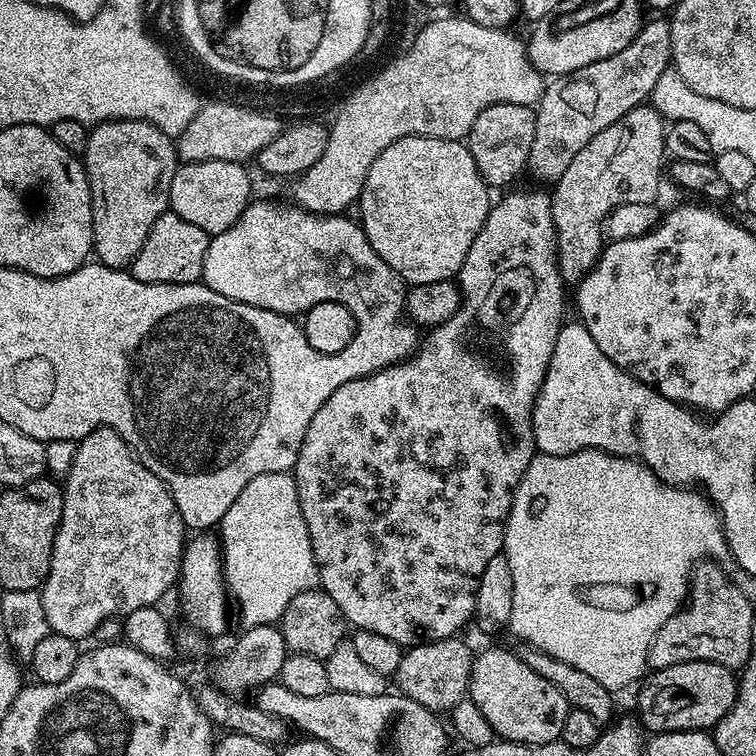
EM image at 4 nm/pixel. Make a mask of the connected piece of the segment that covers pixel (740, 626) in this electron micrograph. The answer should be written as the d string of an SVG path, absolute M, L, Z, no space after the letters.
M708 558L692 569L684 607L671 616L652 640L648 651L649 669L701 660L740 670L754 654L752 604L747 594L716 564L719 563L715 559Z

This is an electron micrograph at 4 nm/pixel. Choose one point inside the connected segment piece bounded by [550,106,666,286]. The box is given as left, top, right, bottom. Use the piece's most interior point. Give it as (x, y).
(623, 164)

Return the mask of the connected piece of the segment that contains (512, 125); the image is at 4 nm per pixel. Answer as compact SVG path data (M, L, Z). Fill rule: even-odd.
M495 104L474 118L466 143L485 184L493 189L500 188L527 169L530 146L534 142L535 121L535 111L526 104Z

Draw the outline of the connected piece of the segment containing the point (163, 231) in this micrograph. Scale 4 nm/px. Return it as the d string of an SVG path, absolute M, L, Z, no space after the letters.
M171 210L163 212L150 226L150 234L146 234L146 242L142 242L142 250L130 265L132 276L138 282L147 284L194 284L204 275L206 262L206 246L209 235L198 226L186 222L176 212Z

